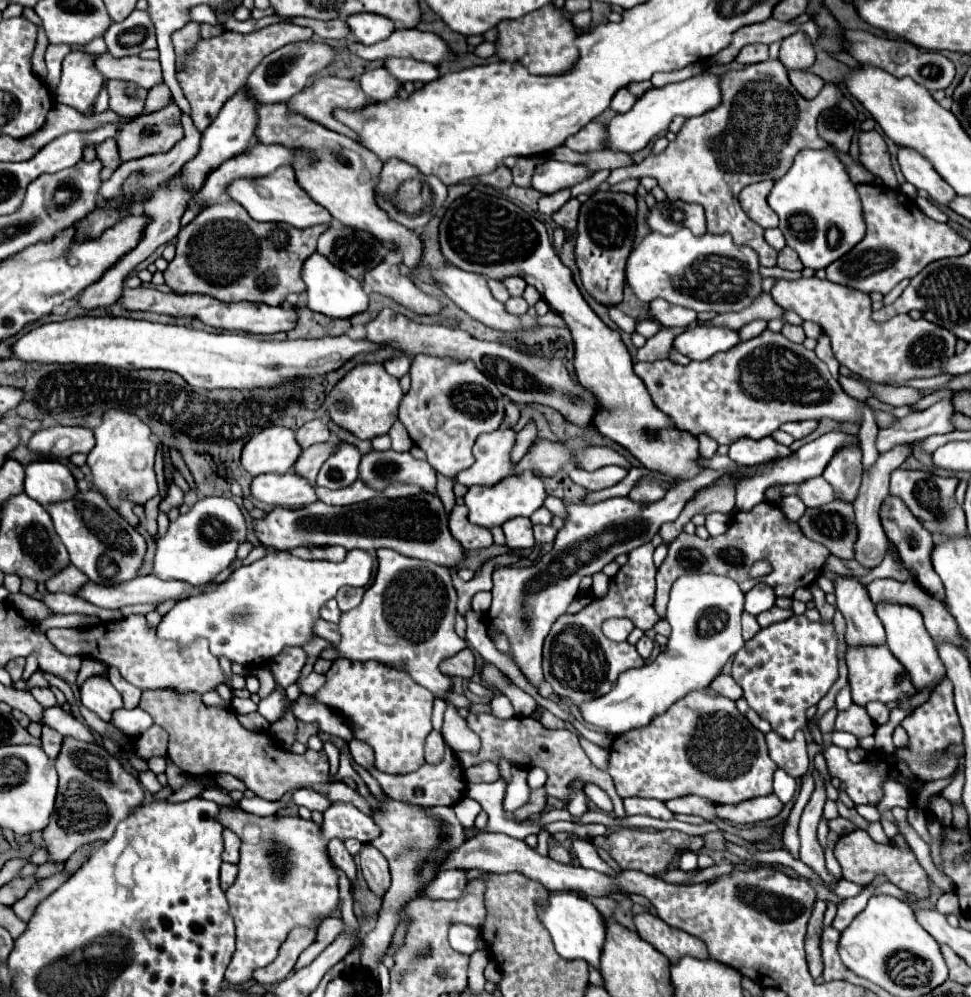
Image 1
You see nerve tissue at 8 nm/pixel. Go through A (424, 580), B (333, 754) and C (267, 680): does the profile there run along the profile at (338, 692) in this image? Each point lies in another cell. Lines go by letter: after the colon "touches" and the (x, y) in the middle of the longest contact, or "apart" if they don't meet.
A: touches (391, 666)
B: apart
C: apart

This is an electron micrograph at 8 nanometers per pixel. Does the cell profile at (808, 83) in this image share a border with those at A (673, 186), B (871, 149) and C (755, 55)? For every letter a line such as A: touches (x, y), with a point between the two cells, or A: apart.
A: touches (799, 93)
B: apart
C: apart

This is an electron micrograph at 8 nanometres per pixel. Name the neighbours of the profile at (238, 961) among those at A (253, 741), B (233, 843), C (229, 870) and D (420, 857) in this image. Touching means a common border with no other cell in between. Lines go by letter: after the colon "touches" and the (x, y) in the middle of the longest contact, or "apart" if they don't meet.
A: touches (354, 805)
B: touches (240, 841)
C: touches (235, 877)
D: touches (377, 826)

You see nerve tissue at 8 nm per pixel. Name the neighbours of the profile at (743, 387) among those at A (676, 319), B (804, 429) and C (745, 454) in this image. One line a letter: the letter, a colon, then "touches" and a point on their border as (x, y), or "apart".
A: apart
B: touches (799, 420)
C: touches (749, 438)

